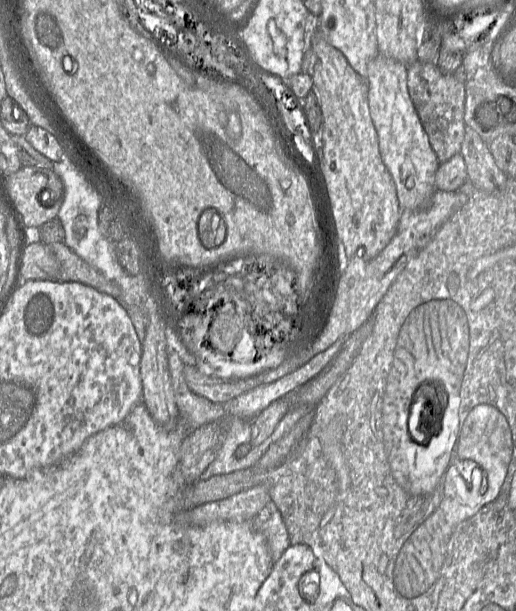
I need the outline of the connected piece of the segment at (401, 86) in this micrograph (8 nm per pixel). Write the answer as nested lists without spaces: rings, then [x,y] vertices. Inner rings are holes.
[[[379,53],[367,66],[367,86],[369,110],[378,136],[379,151],[396,186],[401,211],[422,209],[436,191],[435,174],[440,161],[410,98],[407,66]]]

